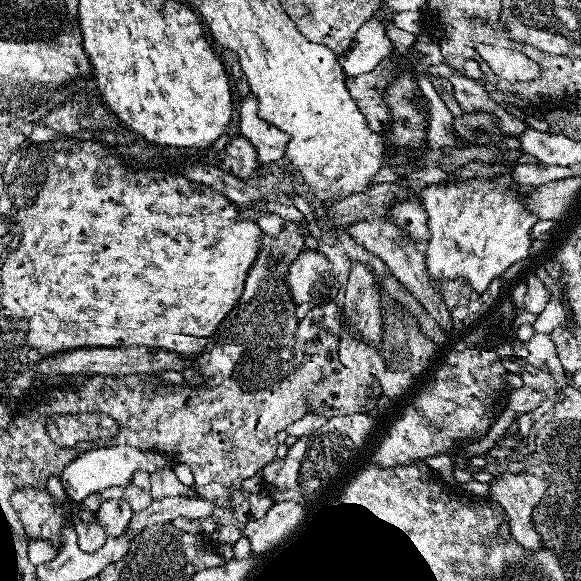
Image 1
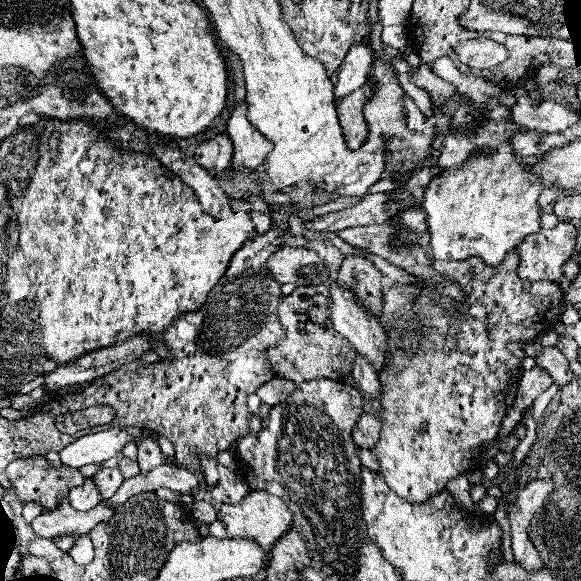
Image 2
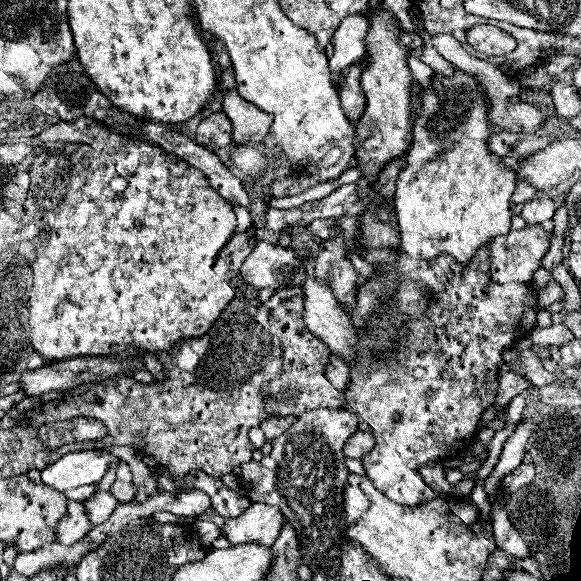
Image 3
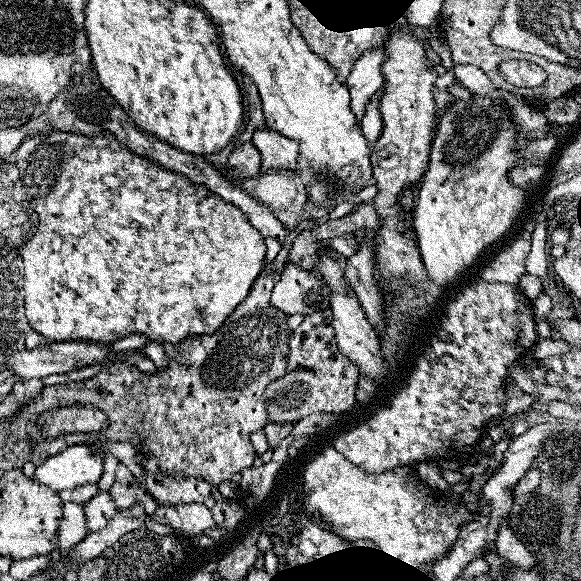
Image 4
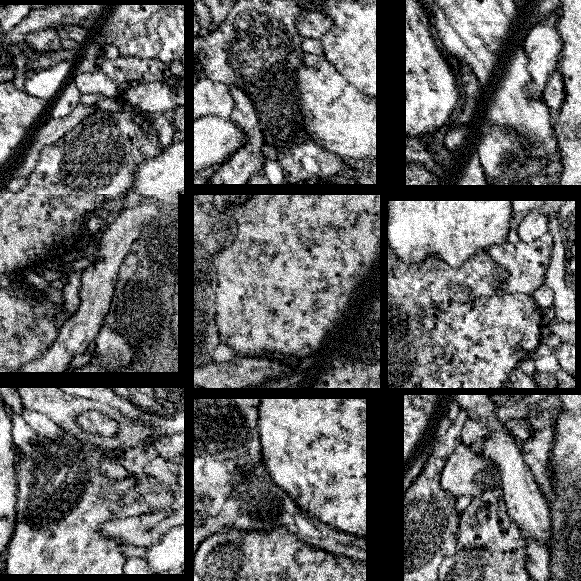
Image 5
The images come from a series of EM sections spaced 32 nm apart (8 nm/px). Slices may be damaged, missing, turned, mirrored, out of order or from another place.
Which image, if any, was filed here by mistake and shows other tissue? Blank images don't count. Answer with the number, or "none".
none

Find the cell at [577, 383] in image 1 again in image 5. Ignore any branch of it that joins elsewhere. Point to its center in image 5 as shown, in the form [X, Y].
[570, 356]

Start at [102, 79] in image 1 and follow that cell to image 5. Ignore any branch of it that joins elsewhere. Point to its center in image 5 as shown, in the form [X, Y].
[327, 448]

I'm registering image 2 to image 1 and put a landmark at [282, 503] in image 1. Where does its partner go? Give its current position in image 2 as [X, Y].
[262, 492]

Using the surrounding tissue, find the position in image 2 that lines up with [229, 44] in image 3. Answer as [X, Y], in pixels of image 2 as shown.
[243, 65]

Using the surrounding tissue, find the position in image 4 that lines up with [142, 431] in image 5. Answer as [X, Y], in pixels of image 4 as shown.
[568, 81]

